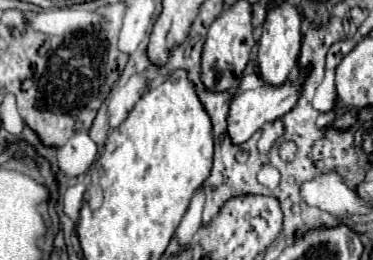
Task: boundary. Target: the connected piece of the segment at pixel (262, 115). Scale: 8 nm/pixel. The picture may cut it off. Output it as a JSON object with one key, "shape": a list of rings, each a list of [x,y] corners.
{"shape":[[[295,75],[293,81],[287,81],[279,87],[263,85],[261,89],[239,93],[229,105],[229,121],[227,121],[227,133],[229,133],[229,137],[233,137],[233,145],[245,143],[255,131],[261,129],[263,123],[275,121],[281,115],[285,115],[289,109],[293,109],[297,103],[297,97],[299,97],[299,87],[301,87],[301,75]]]}

